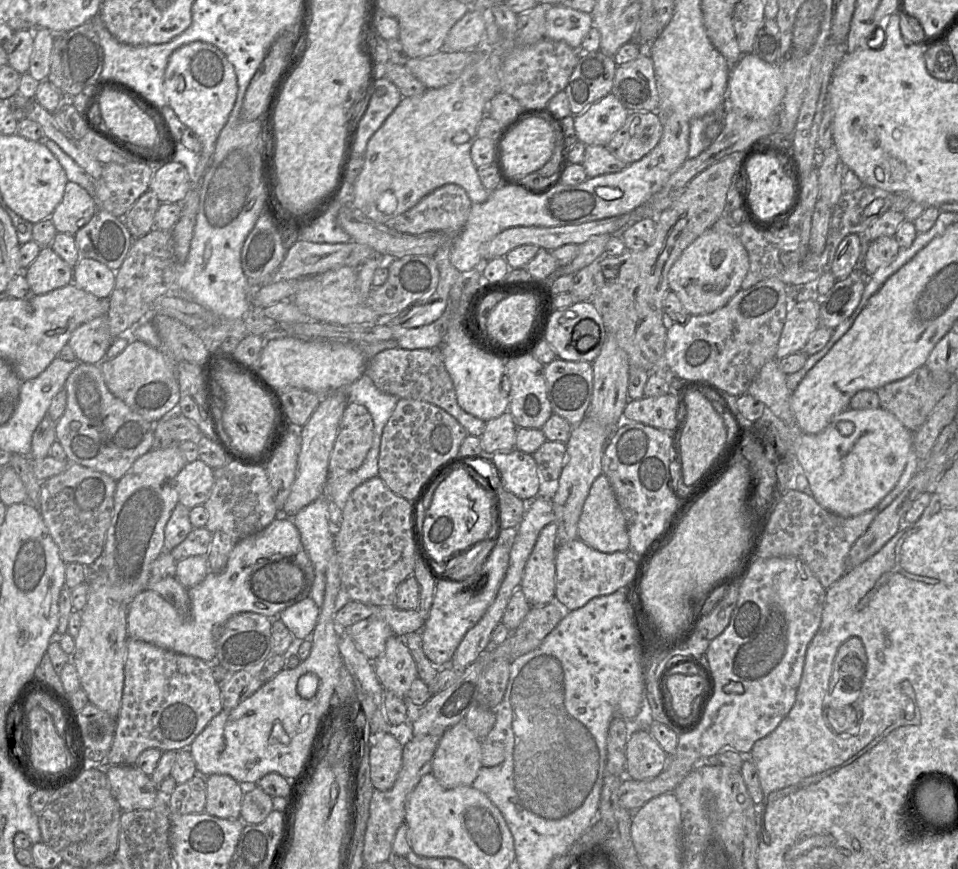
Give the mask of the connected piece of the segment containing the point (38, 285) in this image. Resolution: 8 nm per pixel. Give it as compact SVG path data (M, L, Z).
M50 247L40 249L35 260L23 271L30 294L43 295L72 282L72 267Z

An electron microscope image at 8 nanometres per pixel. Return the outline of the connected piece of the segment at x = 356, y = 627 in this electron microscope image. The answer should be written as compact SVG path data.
M376 616L363 619L348 627L346 631L370 661L375 661L384 653L388 638L394 635L390 626Z

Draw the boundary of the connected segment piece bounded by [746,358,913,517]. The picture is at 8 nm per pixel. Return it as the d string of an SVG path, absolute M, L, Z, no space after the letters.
M771 359L768 362L766 362L760 369L758 375L749 386L746 393L754 397L756 400L761 401L765 405L764 413L760 420L769 422L772 428L774 429L777 440L781 440L785 447L790 452L793 452L796 455L796 458L803 470L803 473L808 479L813 498L823 508L843 517L855 516L868 510L876 509L879 502L894 488L905 469L908 460L908 455L913 445L913 433L909 431L905 426L903 426L903 424L891 412L882 407L878 407L875 409L852 409L850 407L846 408L845 410L835 415L823 431L817 434L805 433L800 429L800 427L796 423L791 408L792 392L787 387L786 377L787 374L783 373L779 368L778 359Z

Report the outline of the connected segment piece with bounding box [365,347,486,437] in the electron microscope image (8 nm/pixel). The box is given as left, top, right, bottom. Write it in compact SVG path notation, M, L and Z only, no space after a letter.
M400 347L387 349L376 354L367 362L365 372L376 387L399 399L415 399L434 404L454 417L468 435L481 437L486 422L465 412L456 399L452 379L445 367L440 347L407 350Z

